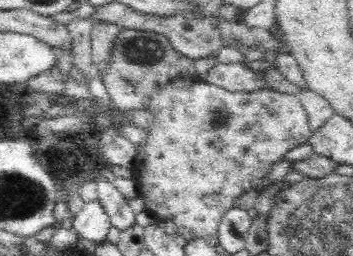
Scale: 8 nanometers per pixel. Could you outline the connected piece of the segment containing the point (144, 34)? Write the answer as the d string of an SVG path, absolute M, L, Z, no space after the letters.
M124 29L115 42L111 71L102 79L117 109L144 109L144 102L148 102L154 88L198 82L193 64L194 59L178 52L161 32Z

